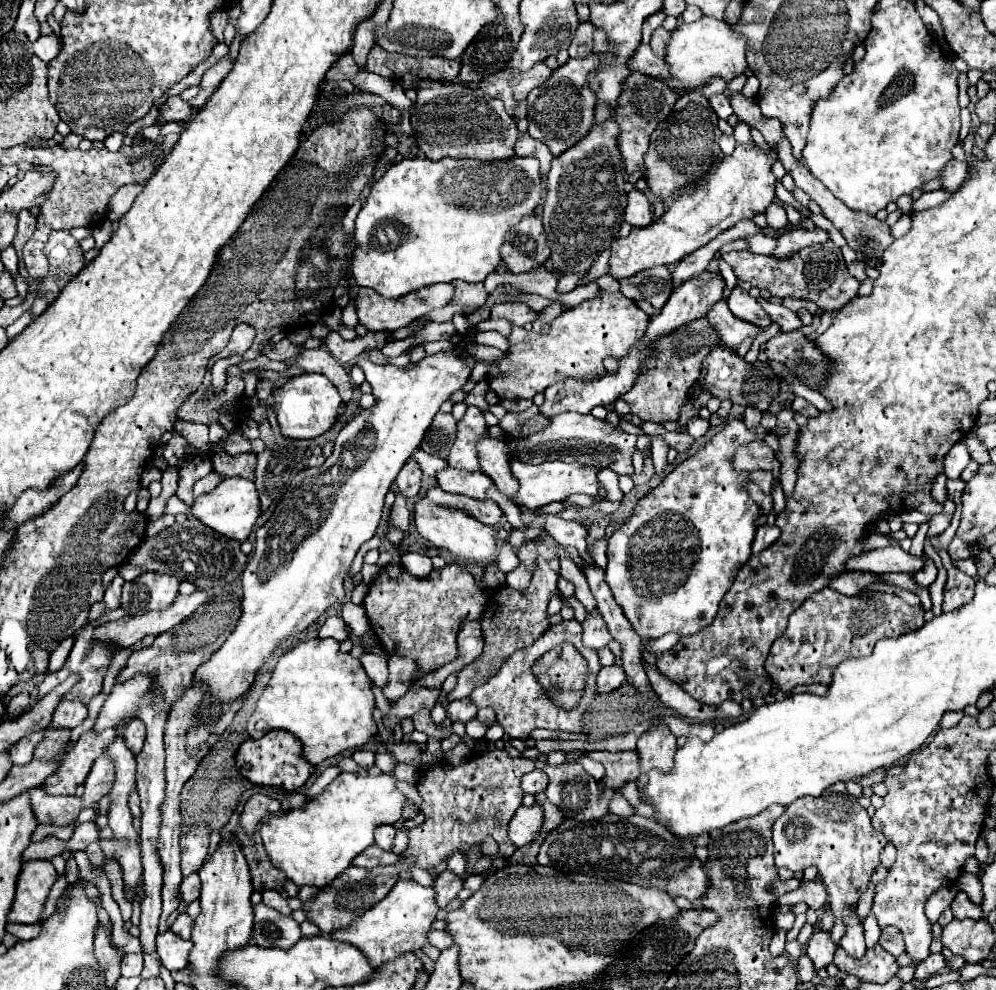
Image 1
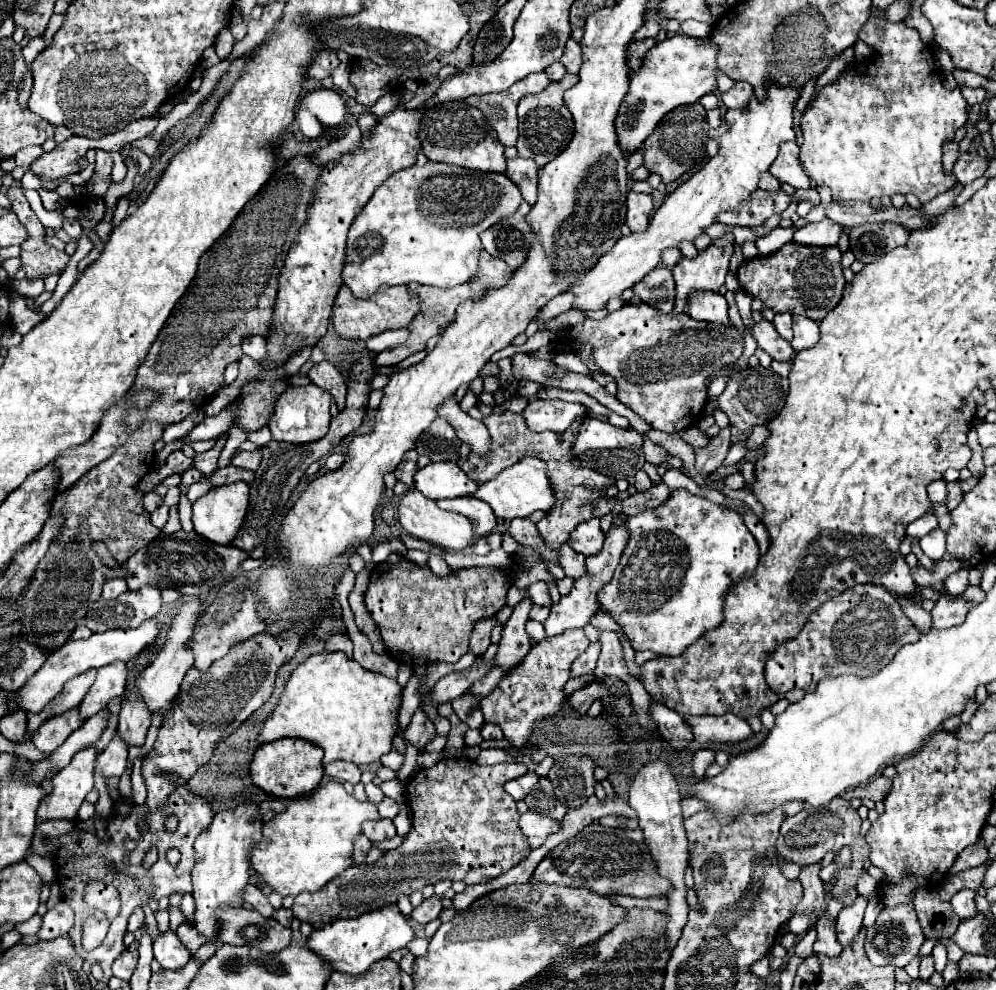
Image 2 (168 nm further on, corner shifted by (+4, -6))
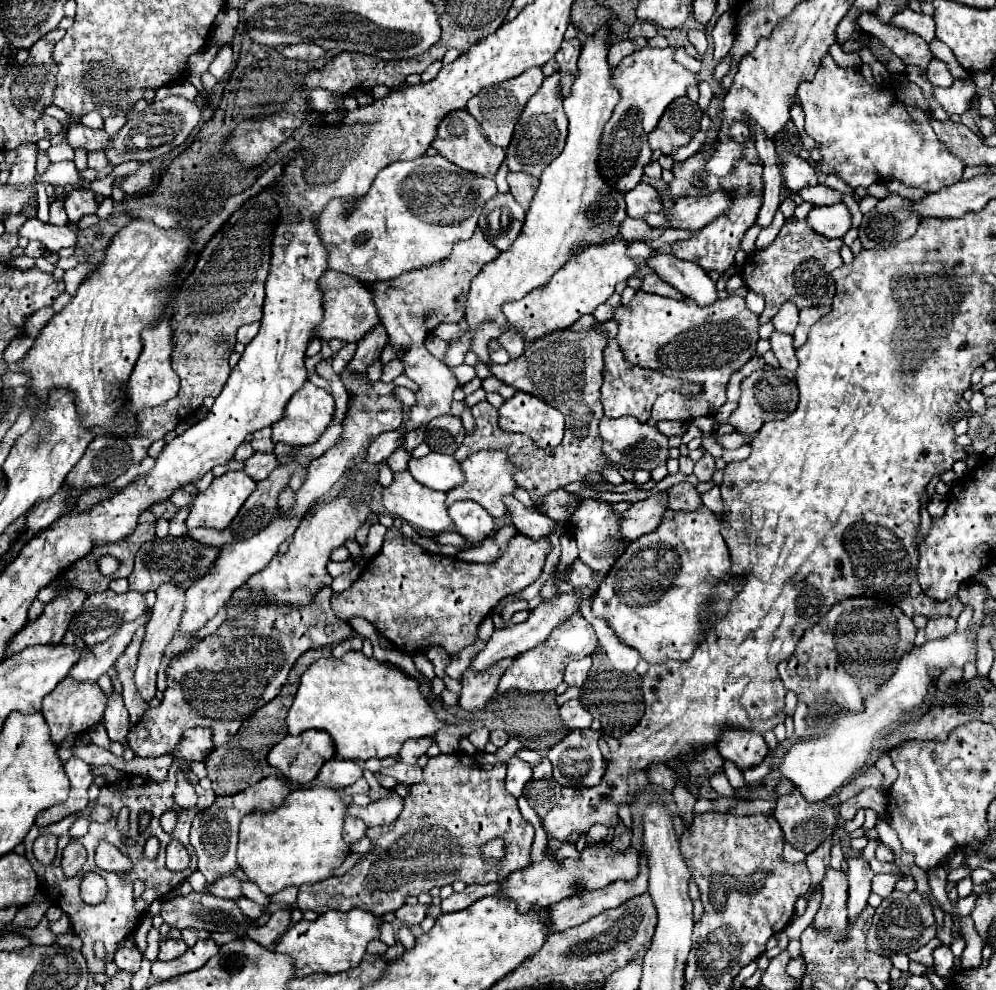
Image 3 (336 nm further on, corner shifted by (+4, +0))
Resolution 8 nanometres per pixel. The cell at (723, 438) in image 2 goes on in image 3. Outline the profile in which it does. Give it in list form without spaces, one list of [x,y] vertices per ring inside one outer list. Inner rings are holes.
[[[703,453],[703,457],[695,463],[695,475],[697,475],[697,479],[699,481],[711,481],[711,477],[713,477],[713,471],[715,471],[715,459],[713,459],[713,455],[711,453]]]

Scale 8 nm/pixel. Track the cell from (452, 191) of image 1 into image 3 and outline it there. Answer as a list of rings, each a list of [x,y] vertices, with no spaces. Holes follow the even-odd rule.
[[[441,155],[391,163],[349,217],[343,215],[343,199],[333,199],[319,215],[319,235],[329,251],[329,267],[371,283],[437,265],[451,255],[455,241],[475,233],[483,205],[495,193],[497,185],[491,177],[467,173]]]

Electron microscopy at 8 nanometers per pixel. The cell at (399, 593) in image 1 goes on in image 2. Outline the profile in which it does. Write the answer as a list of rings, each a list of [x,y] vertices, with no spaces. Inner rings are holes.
[[[513,553],[509,555],[511,567],[459,569],[437,577],[427,565],[411,563],[403,555],[389,555],[387,561],[371,569],[371,581],[365,593],[365,605],[381,631],[387,655],[409,667],[437,661],[457,663],[469,651],[473,625],[493,617],[507,603],[513,573],[523,569],[519,561]]]

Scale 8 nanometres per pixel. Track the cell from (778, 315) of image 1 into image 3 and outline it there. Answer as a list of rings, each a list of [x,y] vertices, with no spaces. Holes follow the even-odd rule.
[[[785,303],[779,309],[779,313],[771,319],[771,323],[781,333],[793,333],[797,327],[797,317],[799,317],[799,309],[793,303]]]

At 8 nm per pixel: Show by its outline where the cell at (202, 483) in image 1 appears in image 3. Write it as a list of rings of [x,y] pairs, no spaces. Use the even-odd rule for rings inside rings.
[[[253,453],[247,461],[245,461],[245,473],[255,479],[261,481],[265,479],[273,469],[277,467],[277,459],[273,453]]]

